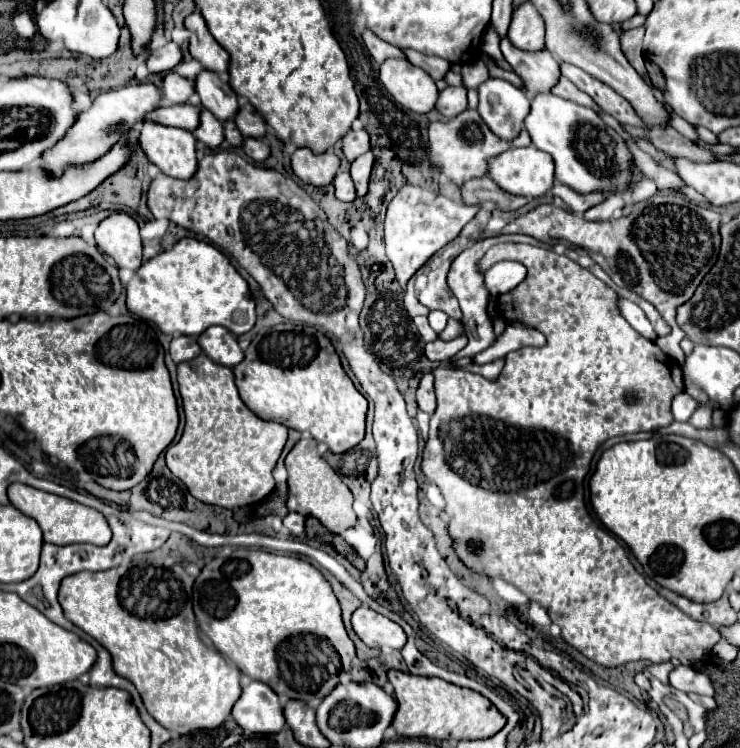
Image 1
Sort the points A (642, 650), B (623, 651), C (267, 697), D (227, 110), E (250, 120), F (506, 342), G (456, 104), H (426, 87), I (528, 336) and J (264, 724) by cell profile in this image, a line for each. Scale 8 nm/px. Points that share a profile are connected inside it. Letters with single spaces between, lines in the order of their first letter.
A B
C J
D
E
F I
G
H

